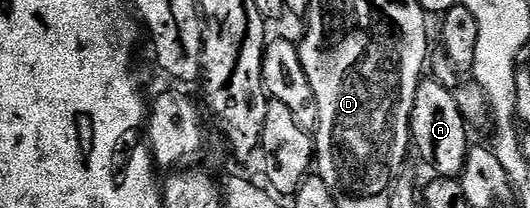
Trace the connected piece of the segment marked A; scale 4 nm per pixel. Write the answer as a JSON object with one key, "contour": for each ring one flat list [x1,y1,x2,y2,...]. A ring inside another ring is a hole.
{"contour":[[422,80,415,95,415,107,411,115,411,141,417,149,433,164,433,173,439,177,460,178,471,148,470,130,465,116,459,111,453,89,441,81]]}

